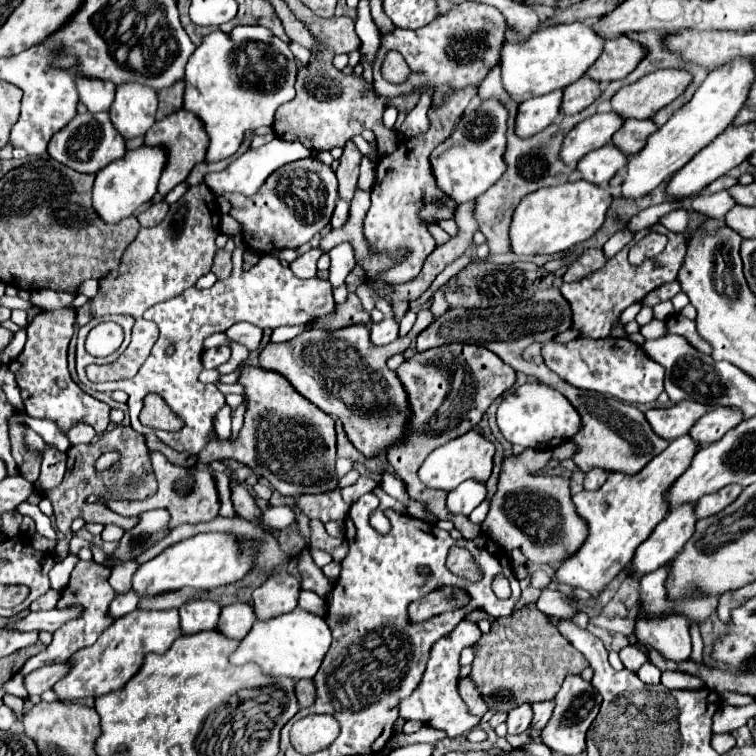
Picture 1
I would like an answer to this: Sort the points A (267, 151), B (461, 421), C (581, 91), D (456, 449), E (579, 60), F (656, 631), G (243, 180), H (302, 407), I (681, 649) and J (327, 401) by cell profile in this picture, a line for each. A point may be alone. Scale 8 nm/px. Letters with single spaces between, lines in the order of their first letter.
A G
B
C
D
E
F I
H
J

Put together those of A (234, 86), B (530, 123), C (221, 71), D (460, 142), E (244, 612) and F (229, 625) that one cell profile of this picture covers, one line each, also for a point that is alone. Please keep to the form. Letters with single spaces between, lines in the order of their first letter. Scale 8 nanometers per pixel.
A C
B
D
E F

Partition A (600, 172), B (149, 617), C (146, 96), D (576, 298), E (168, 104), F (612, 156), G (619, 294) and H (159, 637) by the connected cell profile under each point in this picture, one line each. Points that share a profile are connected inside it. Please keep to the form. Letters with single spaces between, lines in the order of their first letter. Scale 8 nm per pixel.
A F
B H
C
D G
E

